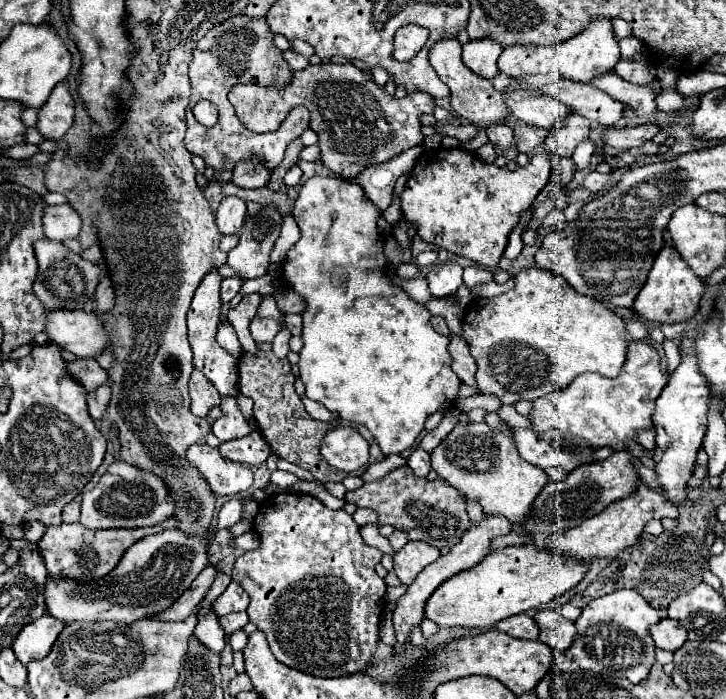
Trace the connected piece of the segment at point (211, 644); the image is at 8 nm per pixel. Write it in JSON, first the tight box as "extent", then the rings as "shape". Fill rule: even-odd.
{"extent":[194,611,226,655],"shape":[[[210,611],[210,615],[202,621],[198,621],[196,625],[196,631],[194,631],[194,637],[198,639],[198,643],[202,643],[208,651],[220,655],[224,645],[226,645],[226,633],[222,631],[220,623],[218,623],[218,617],[214,611]]]}

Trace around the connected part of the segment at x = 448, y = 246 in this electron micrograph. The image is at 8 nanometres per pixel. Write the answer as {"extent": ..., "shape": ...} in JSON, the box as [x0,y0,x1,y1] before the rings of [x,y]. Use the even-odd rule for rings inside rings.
{"extent":[400,147,550,269],"shape":[[[460,147],[428,149],[418,157],[410,173],[400,197],[402,211],[422,241],[494,269],[520,215],[532,207],[536,195],[548,183],[550,165],[548,155],[534,155],[528,165],[516,171],[504,171]]]}

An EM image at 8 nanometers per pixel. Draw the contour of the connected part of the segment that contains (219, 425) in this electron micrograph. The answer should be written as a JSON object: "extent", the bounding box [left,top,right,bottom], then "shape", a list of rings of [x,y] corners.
{"extent":[212,397,252,441],"shape":[[[222,397],[220,411],[222,411],[222,417],[212,423],[212,433],[220,441],[238,439],[238,437],[244,437],[244,435],[248,435],[252,431],[248,421],[242,417],[234,397]]]}

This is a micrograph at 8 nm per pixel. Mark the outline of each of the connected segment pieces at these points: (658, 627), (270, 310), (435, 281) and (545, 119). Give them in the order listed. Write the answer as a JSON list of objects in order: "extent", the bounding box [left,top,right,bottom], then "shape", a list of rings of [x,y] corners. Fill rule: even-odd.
[{"extent":[650,619,686,651],"shape":[[[662,619],[654,627],[650,627],[650,635],[656,647],[666,651],[676,651],[686,641],[686,629],[682,629],[682,625],[674,619]]]},{"extent":[256,295,280,318],"shape":[[[273,295],[263,296],[256,316],[260,318],[264,318],[264,317],[279,318],[280,317],[280,311],[276,307],[276,300]]]},{"extent":[426,261,462,297],"shape":[[[456,261],[436,263],[426,279],[434,297],[452,297],[462,285],[462,267]]]},{"extent":[504,91,574,131],"shape":[[[514,91],[504,99],[516,119],[548,131],[552,131],[560,119],[566,119],[566,115],[574,111],[562,101],[552,99],[550,95],[540,95],[536,91]]]}]

